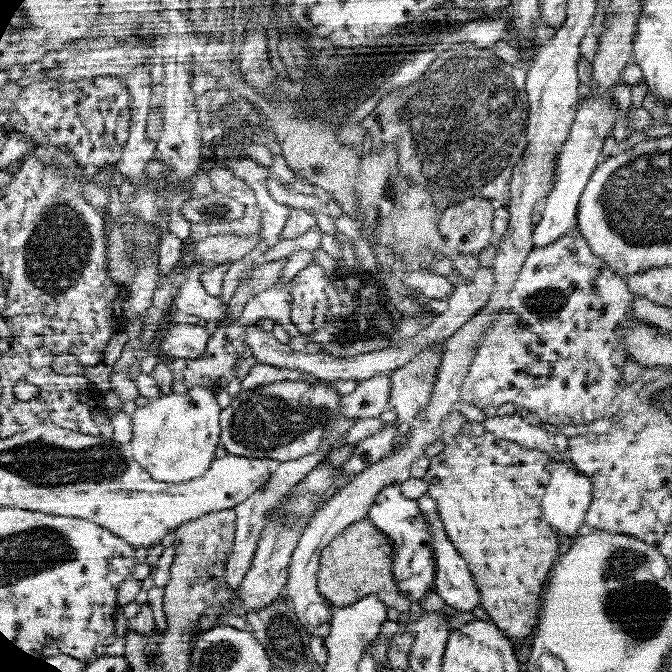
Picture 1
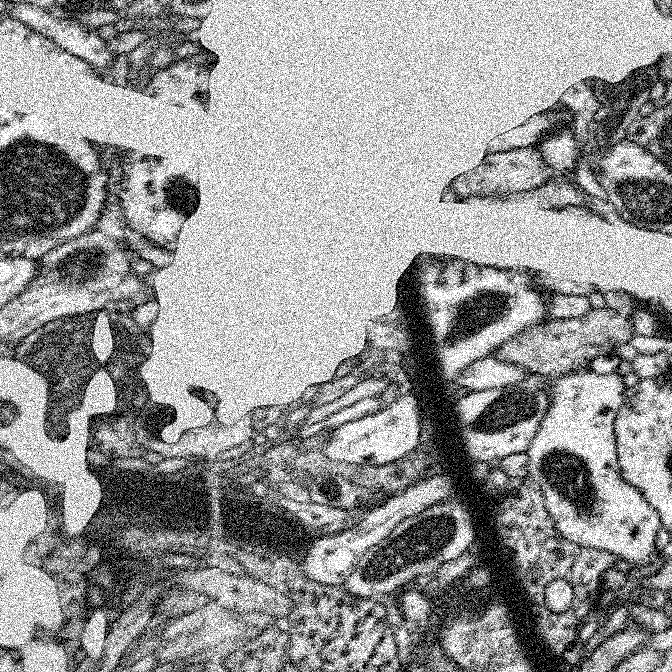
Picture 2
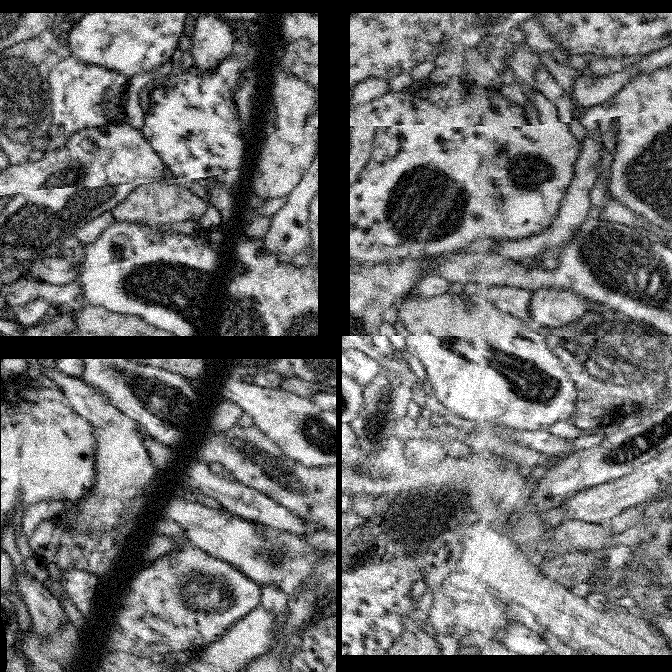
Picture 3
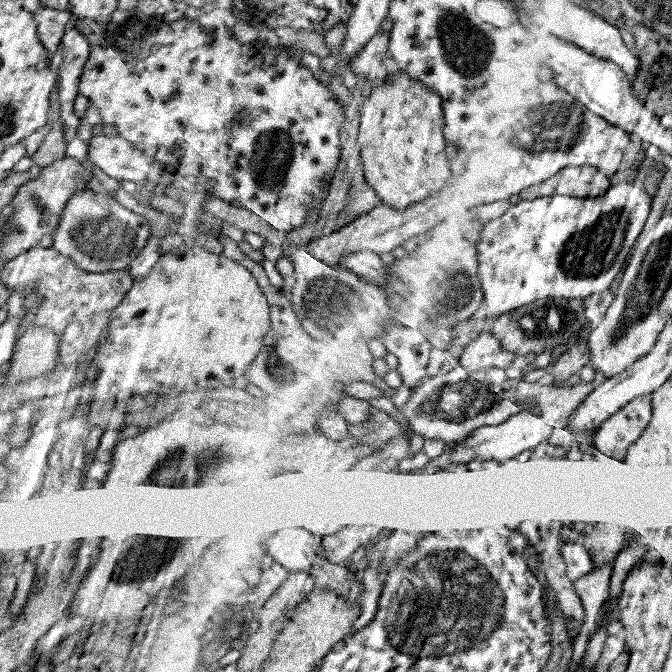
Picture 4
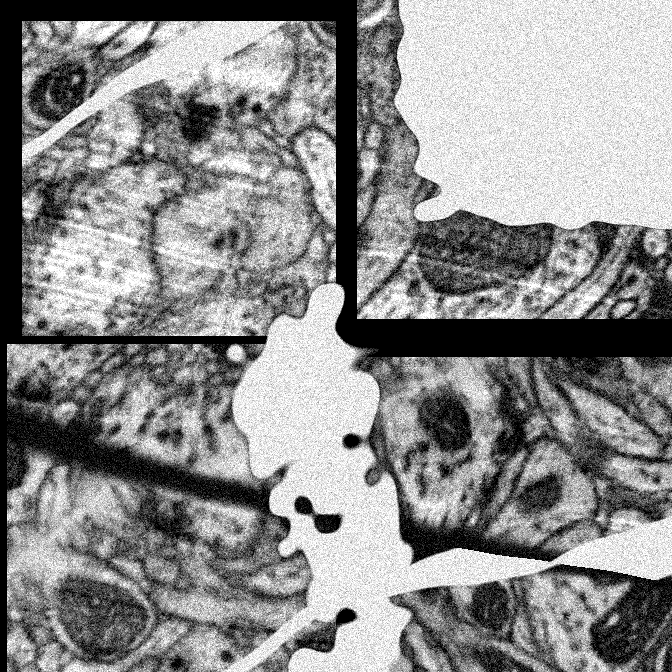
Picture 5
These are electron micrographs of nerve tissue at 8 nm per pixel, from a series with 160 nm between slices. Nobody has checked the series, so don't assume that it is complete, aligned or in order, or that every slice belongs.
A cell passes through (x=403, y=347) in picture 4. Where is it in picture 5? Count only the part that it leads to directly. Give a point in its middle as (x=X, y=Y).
(x=427, y=652)

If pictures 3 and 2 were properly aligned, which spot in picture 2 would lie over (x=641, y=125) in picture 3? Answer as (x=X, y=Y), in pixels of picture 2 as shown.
(x=60, y=138)

